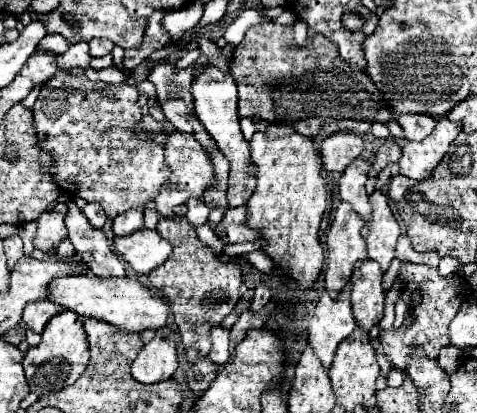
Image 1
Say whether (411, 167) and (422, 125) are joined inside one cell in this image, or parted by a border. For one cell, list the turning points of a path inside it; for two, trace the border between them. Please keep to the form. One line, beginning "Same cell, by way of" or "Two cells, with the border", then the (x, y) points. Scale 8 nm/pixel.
Two cells, with the border (404, 140), (424, 140), (427, 136), (430, 136), (432, 133), (434, 133), (435, 128), (437, 127), (438, 119)

